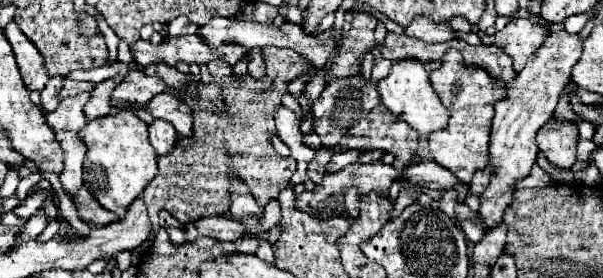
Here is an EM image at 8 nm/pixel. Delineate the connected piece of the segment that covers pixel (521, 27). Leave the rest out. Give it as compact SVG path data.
M519 17L513 19L503 31L485 35L483 43L497 43L513 59L513 69L521 71L529 57L545 43L545 39L547 29L543 25Z

